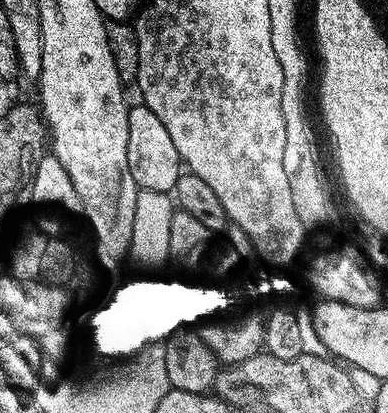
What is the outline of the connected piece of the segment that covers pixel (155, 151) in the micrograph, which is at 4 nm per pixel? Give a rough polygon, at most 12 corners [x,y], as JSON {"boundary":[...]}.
{"boundary":[[145,104],[126,113],[126,171],[139,189],[169,193],[218,234],[227,227],[208,182],[189,174]]}

